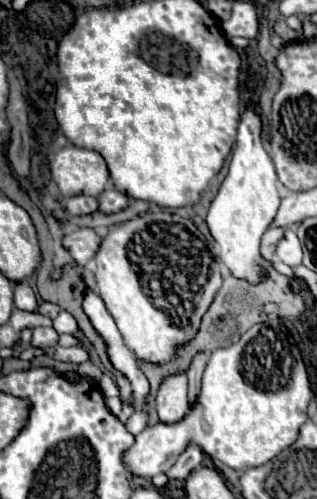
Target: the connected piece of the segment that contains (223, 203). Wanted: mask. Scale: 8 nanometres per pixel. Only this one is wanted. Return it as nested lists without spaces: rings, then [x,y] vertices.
[[[247,107],[247,111],[241,115],[241,123],[237,129],[237,147],[229,163],[229,173],[221,183],[219,193],[207,213],[207,227],[221,249],[221,261],[233,277],[243,279],[251,285],[263,283],[267,279],[259,247],[263,233],[271,227],[277,215],[279,203],[279,177],[275,173],[273,161],[263,149],[261,117],[251,107]]]

